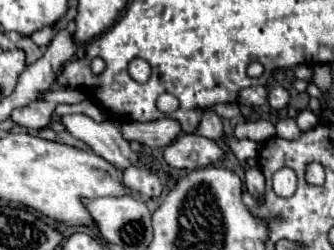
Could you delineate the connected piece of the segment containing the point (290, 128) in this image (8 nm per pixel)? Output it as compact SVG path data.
M282 119L276 123L276 135L282 139L288 139L288 141L294 141L302 135L302 131L298 129L294 119Z

